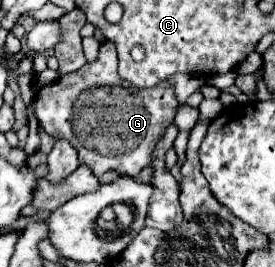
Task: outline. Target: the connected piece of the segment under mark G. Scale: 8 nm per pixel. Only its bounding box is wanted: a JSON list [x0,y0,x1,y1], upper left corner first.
[35,42,179,178]

